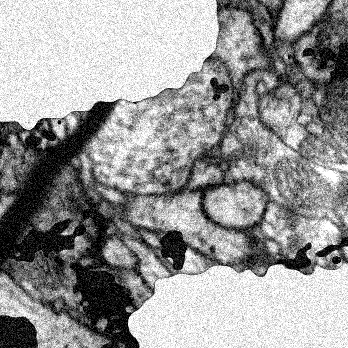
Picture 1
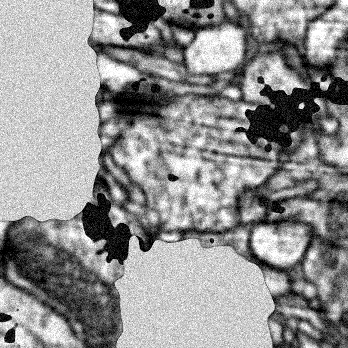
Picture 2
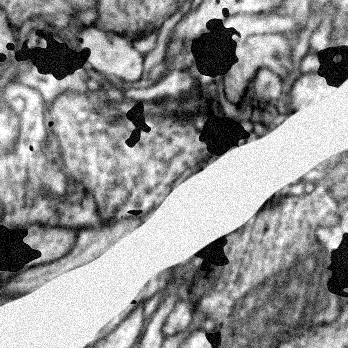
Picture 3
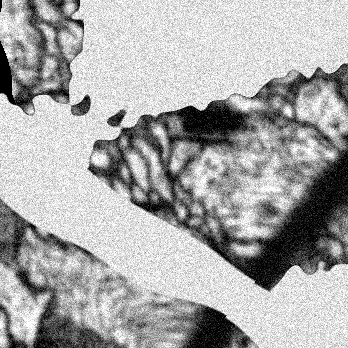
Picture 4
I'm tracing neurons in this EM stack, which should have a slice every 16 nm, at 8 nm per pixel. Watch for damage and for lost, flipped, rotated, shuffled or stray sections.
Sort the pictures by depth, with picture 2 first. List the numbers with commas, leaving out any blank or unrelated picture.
2, 4, 1, 3

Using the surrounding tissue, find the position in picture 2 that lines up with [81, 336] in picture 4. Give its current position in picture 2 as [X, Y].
[58, 253]

